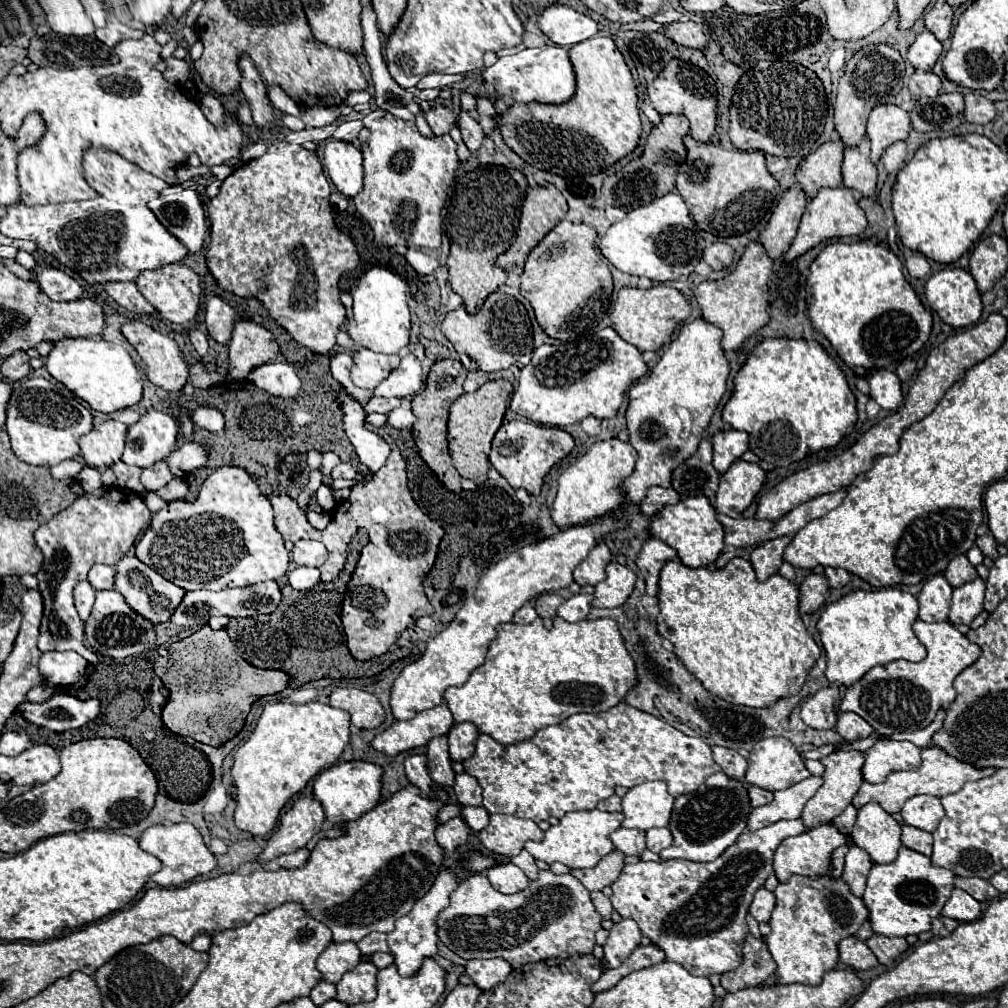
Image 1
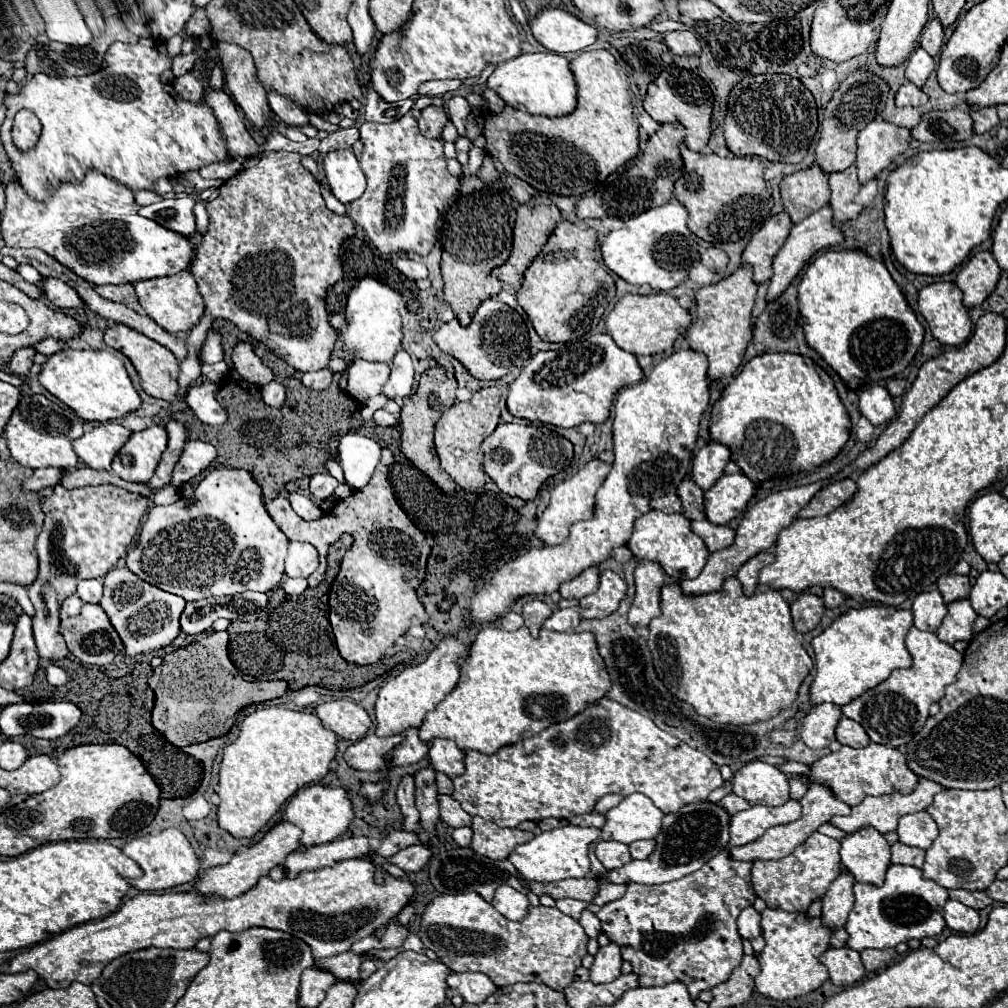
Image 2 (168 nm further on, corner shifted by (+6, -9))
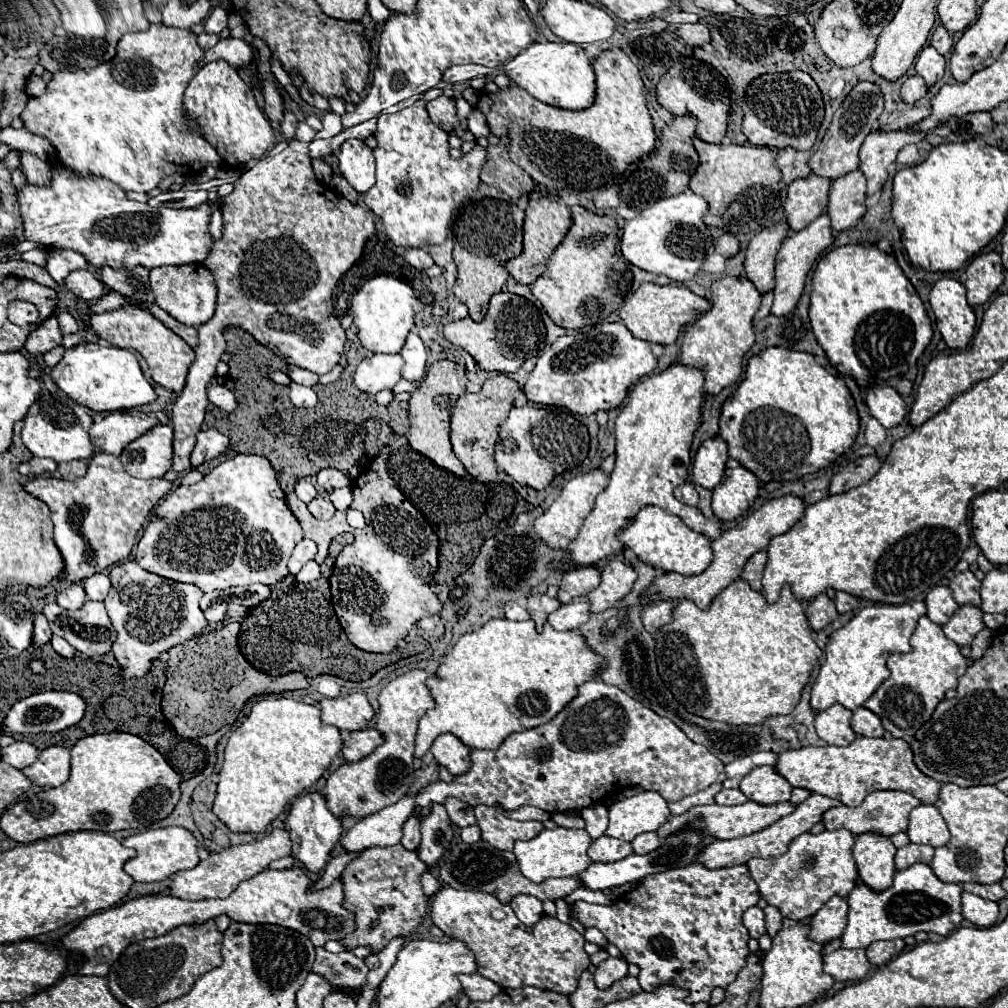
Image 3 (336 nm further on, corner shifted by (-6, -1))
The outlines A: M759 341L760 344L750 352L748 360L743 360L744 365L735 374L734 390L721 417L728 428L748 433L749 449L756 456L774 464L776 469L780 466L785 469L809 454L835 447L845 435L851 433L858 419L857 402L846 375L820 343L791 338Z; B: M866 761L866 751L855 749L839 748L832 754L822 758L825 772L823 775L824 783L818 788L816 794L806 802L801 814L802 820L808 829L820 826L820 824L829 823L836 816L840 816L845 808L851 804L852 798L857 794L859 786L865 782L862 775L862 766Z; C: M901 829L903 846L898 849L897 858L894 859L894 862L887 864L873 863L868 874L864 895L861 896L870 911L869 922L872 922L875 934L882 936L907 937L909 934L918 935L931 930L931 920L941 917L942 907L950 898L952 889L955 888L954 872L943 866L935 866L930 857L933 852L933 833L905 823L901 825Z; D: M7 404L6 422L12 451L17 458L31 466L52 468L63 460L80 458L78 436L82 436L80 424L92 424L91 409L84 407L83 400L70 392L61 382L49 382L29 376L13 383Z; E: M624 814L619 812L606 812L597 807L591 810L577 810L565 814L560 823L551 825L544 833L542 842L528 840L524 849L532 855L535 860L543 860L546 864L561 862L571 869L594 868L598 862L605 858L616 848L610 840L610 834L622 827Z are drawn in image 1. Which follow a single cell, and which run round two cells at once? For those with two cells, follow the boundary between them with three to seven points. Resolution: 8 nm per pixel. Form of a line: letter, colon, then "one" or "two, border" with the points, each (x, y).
A: one
B: one
C: two, border (903, 845), (916, 849), (929, 856)
D: one
E: one

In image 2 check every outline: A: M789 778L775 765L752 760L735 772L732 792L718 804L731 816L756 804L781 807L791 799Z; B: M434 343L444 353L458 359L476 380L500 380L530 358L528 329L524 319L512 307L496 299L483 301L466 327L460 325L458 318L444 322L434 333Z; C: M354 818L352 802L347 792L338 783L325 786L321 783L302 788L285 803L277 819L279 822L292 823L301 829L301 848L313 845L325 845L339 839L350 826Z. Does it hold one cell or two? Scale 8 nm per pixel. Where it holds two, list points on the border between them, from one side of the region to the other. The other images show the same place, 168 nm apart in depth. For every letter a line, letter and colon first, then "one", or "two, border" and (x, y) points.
A: two, border (731, 793), (734, 792), (741, 796), (750, 806)
B: one
C: one

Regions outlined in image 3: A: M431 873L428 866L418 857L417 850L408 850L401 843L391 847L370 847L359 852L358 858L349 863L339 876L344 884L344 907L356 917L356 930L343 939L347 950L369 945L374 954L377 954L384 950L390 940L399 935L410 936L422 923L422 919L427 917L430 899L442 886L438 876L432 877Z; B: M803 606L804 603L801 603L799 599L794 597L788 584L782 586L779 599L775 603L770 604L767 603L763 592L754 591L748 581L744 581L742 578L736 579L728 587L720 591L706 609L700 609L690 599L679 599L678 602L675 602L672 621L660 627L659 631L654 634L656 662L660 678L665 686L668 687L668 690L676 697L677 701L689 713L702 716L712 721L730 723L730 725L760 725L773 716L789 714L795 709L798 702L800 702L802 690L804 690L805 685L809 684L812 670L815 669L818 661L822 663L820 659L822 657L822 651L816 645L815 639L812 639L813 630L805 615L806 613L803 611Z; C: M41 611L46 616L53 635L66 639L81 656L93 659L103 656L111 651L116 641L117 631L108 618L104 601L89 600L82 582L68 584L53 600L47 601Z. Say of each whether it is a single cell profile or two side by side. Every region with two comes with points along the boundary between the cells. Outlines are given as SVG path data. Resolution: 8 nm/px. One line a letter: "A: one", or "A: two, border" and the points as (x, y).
A: two, border (429, 870), (427, 869), (420, 876), (422, 892), (429, 899)
B: one
C: two, border (52, 600), (67, 609), (79, 608), (88, 600)

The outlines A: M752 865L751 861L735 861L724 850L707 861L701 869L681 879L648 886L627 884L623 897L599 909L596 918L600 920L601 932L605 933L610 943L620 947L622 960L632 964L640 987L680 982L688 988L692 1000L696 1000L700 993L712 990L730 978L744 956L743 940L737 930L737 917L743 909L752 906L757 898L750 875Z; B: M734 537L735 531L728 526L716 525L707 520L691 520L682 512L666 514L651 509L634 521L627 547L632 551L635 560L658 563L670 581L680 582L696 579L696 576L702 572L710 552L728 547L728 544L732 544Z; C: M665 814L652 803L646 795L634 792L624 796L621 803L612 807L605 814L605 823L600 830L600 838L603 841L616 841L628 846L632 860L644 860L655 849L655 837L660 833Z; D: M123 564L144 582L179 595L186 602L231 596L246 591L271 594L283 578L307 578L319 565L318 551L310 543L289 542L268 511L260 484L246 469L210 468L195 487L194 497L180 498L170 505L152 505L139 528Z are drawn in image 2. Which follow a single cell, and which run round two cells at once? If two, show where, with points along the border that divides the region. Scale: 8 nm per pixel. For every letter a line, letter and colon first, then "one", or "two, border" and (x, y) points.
A: one
B: two, border (691, 520), (689, 528), (704, 543), (709, 552)
C: two, border (654, 840), (643, 838), (633, 840), (626, 845)
D: two, border (289, 542), (284, 559), (284, 574), (286, 576)

